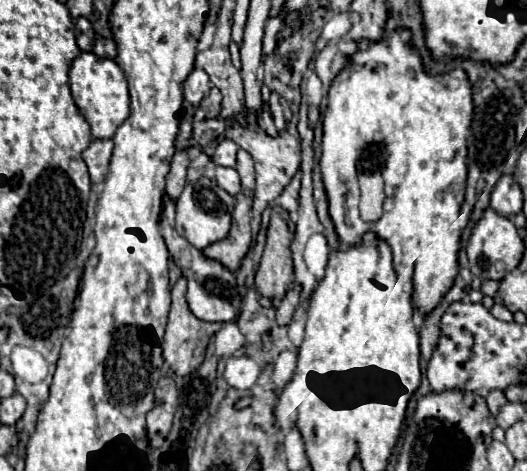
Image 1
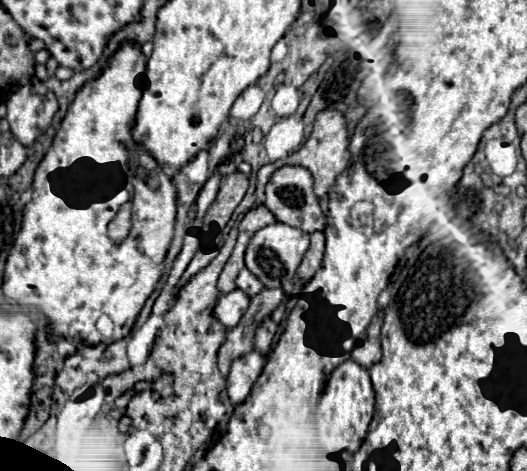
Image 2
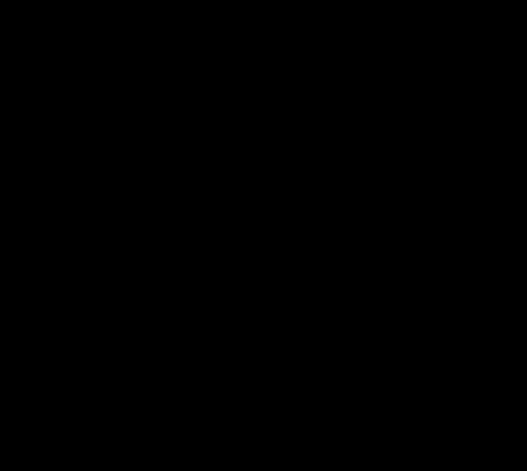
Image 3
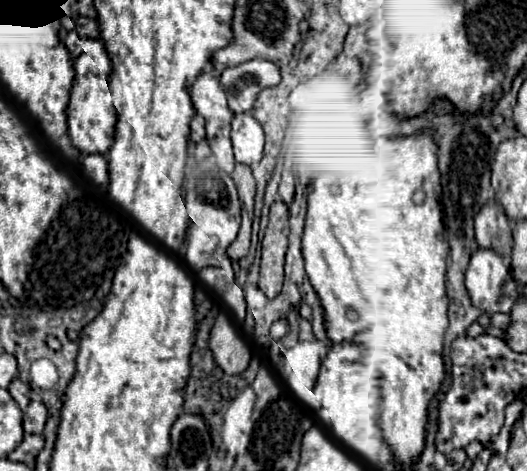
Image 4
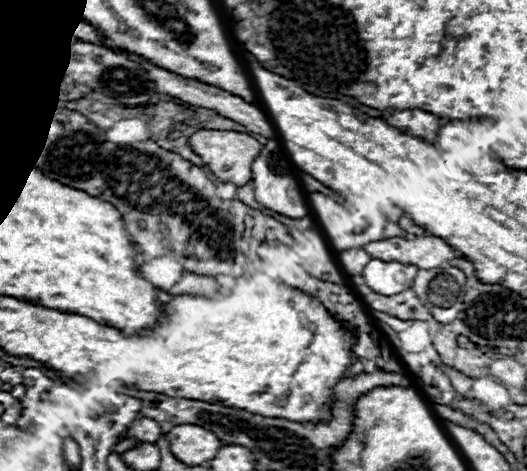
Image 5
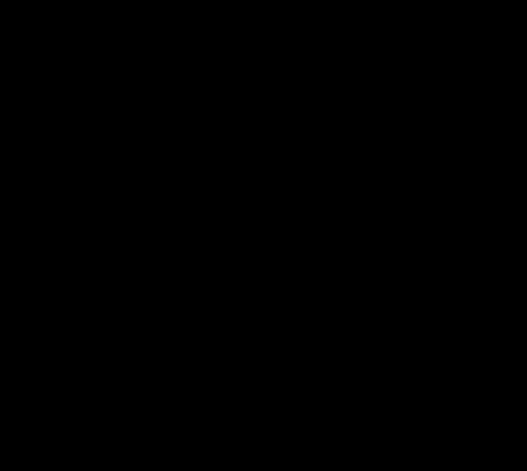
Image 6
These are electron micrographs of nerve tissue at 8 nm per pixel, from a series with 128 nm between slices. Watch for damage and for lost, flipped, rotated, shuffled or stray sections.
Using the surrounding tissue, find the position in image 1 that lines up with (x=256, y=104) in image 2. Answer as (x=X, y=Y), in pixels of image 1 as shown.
(x=279, y=361)

